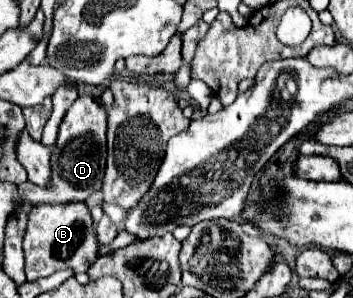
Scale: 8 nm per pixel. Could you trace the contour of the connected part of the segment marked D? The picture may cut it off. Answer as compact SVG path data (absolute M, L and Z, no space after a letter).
M79 96L59 126L59 138L51 152L51 180L47 186L19 186L25 202L87 200L101 188L107 164L107 120L105 108L91 96Z

